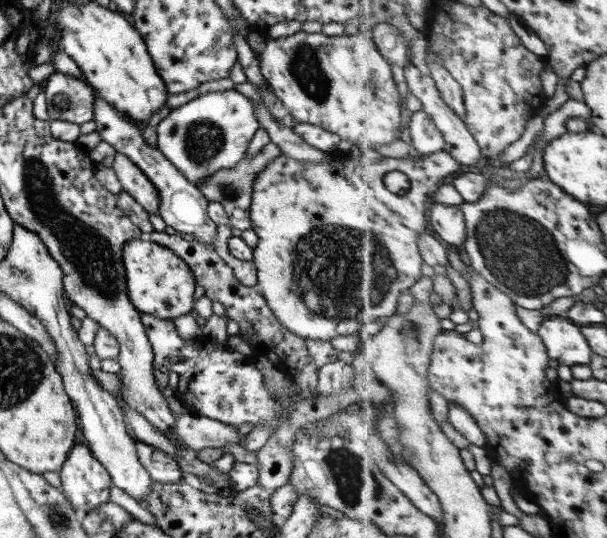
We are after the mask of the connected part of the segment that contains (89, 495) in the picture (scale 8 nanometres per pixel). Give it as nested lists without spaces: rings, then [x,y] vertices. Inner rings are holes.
[[[75,444],[58,473],[67,502],[80,514],[109,502],[112,481],[103,464],[85,444]]]

